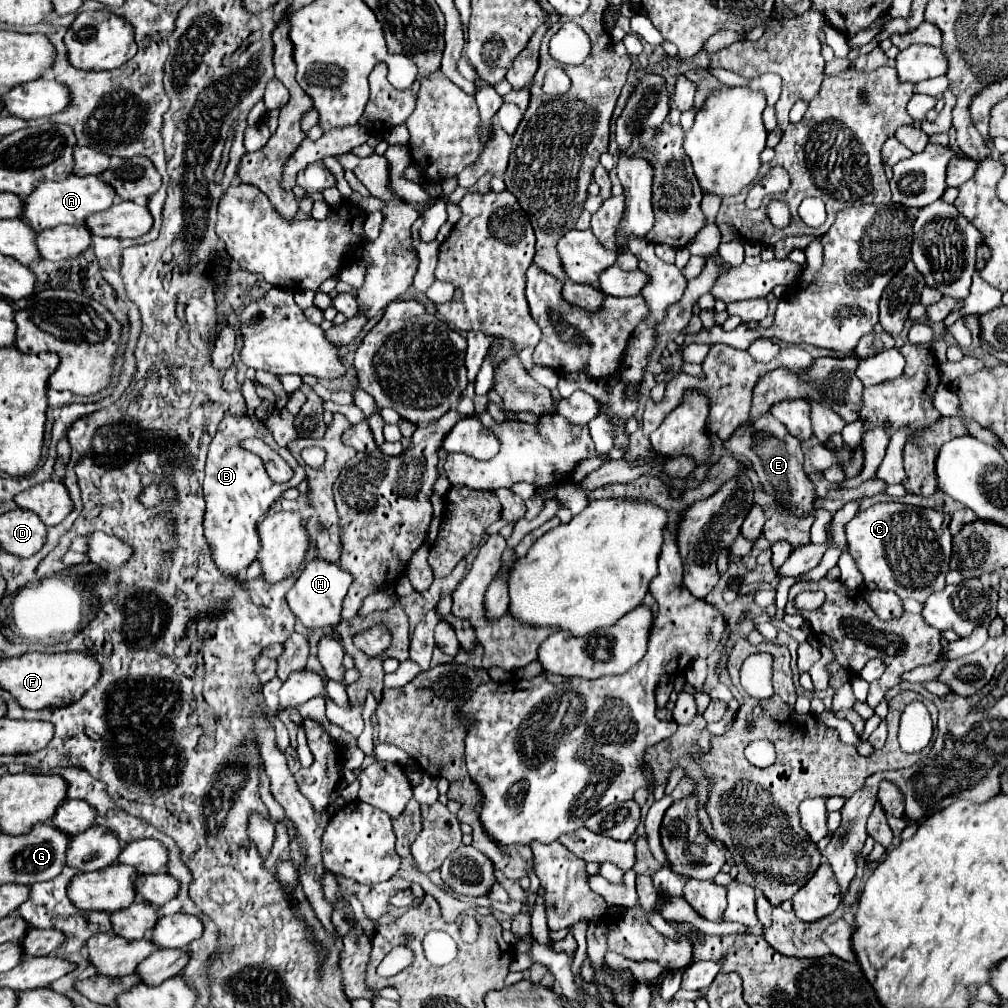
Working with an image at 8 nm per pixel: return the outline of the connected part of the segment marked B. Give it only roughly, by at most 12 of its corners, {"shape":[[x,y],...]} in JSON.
{"shape":[[226,417],[206,461],[204,535],[222,575],[256,559],[258,519],[286,489],[238,445],[258,437],[256,417]]}

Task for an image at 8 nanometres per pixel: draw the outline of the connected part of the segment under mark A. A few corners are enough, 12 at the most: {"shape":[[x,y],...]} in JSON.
{"shape":[[100,177],[42,181],[22,221],[36,233],[82,225],[114,203]]}

